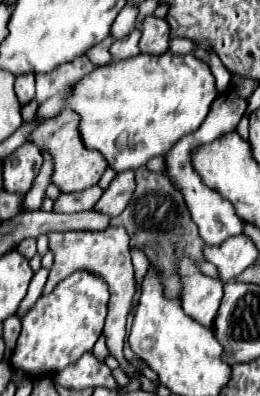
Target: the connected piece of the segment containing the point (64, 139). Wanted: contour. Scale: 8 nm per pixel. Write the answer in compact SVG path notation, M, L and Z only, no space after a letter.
M65 109L57 117L37 125L31 131L29 141L33 141L39 147L39 151L47 151L53 157L51 181L59 187L61 193L85 191L87 187L95 185L101 179L103 171L107 169L107 163L103 163L103 155L99 155L97 151L85 149L85 145L81 143L81 135L77 131L77 115L73 111Z

